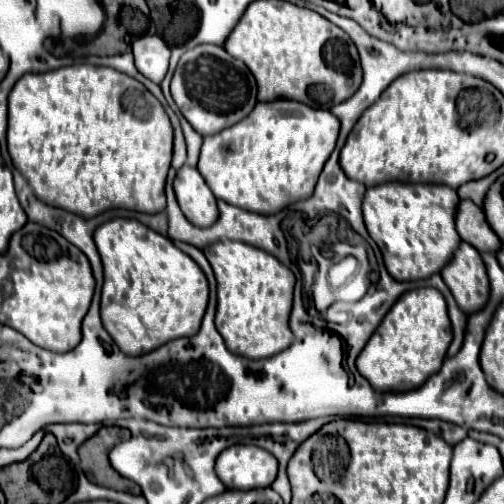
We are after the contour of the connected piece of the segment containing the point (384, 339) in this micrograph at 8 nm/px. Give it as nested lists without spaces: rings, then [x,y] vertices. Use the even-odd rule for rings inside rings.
[[[416,288],[400,296],[384,320],[378,324],[364,350],[356,358],[356,368],[370,380],[372,388],[386,390],[412,390],[418,388],[432,372],[438,372],[444,352],[452,342],[452,326],[446,312],[444,296],[436,288]]]

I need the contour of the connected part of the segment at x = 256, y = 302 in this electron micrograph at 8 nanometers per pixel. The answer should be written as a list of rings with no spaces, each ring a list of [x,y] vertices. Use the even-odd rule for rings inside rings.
[[[214,242],[210,246],[202,248],[204,256],[208,258],[216,282],[218,282],[218,306],[216,306],[216,330],[224,338],[226,346],[244,358],[268,358],[276,352],[284,350],[288,342],[292,340],[292,334],[288,332],[288,312],[292,308],[292,290],[294,290],[294,274],[288,266],[284,266],[276,256],[270,252],[244,244],[244,242]]]

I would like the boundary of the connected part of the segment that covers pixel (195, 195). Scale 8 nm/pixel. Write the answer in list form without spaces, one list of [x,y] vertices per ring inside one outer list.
[[[182,166],[178,170],[174,178],[174,192],[180,200],[180,208],[184,208],[184,216],[188,216],[192,224],[206,228],[216,222],[216,198],[196,168]]]

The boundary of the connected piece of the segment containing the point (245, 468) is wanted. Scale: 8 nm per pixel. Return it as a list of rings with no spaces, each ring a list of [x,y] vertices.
[[[236,444],[216,460],[216,474],[226,488],[264,488],[278,472],[278,460],[264,448]]]

